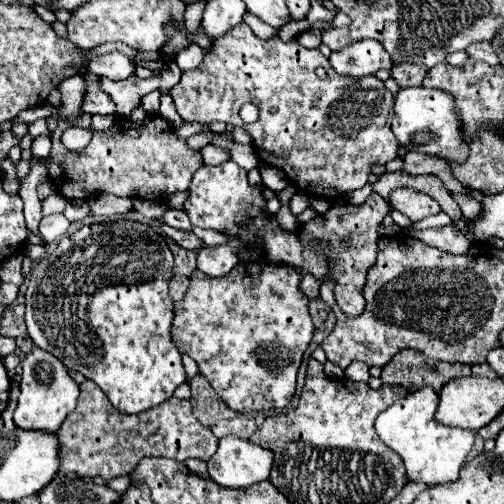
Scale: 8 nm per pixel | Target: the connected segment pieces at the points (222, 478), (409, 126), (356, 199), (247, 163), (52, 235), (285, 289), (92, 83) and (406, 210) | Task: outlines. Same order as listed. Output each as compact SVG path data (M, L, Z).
M234 435L220 439L218 451L208 461L210 477L222 487L250 487L270 477L274 453Z
M426 87L402 89L396 95L396 103L394 103L392 133L408 151L438 155L438 157L458 163L458 165L464 163L470 153L468 139L464 135L462 119L460 119L458 107L454 103L454 97L440 89L426 89Z
M367 184L362 189L358 189L352 191L346 195L347 202L351 203L352 205L359 205L364 203L369 195L372 193L372 184Z
M216 135L214 143L216 145L224 145L232 153L232 161L242 165L246 171L258 167L258 157L256 157L256 151L254 151L252 145L240 145L240 143L228 141L224 135Z
M54 213L44 216L40 221L40 233L46 239L46 243L52 243L56 239L60 239L66 231L68 231L68 219L63 213Z
M244 261L238 263L228 275L212 279L202 271L190 275L190 287L186 295L174 303L172 339L176 347L190 355L202 377L210 381L220 399L238 413L284 409L296 389L296 375L302 363L302 355L312 341L314 323L308 313L310 299L300 289L302 273L288 265L276 265L270 261Z
M84 71L84 81L86 81L86 93L84 93L84 101L82 101L82 111L90 113L90 115L94 115L94 113L112 115L116 105L114 105L112 97L108 97L108 93L102 91L100 77L90 71Z
M398 187L390 193L390 205L392 209L402 211L412 221L420 221L428 215L440 213L440 205L426 193L420 193L410 187Z

